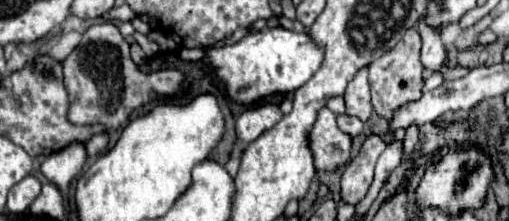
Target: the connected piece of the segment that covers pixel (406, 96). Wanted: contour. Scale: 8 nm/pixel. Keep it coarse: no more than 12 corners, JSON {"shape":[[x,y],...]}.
{"shape":[[418,30],[368,68],[372,106],[386,120],[422,96]]}

